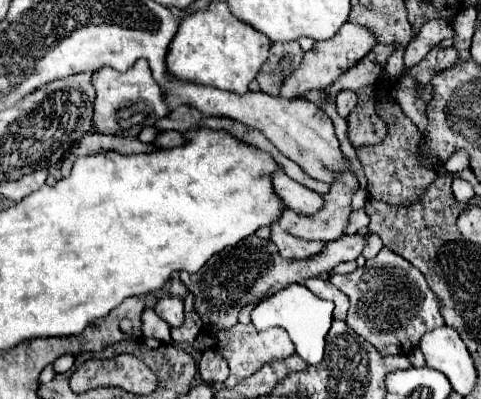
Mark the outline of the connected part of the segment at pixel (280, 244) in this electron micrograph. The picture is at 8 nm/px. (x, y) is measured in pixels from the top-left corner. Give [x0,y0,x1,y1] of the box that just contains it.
[270,223,324,259]

